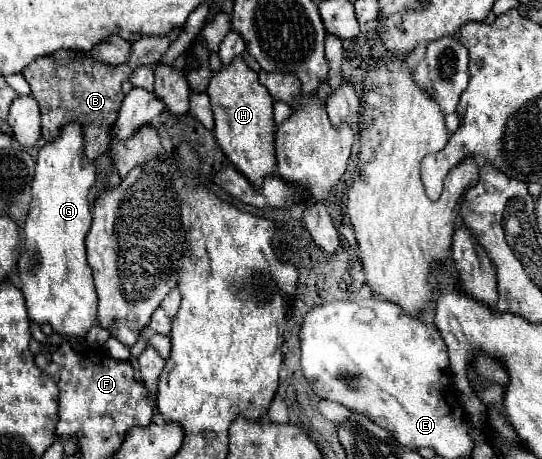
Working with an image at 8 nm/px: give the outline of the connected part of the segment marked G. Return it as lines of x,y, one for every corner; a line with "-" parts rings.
72,122
54,138
40,148
36,158
36,174
32,180
32,202
24,222
24,246
18,260
18,278
20,290
26,298
26,308
30,320
44,324
48,322
56,332
66,338
82,338
96,324
96,304
98,296
94,294
94,282
90,274
90,266
86,262
86,234
92,226
92,210
90,210
90,192
96,184
96,166
86,158
82,126

